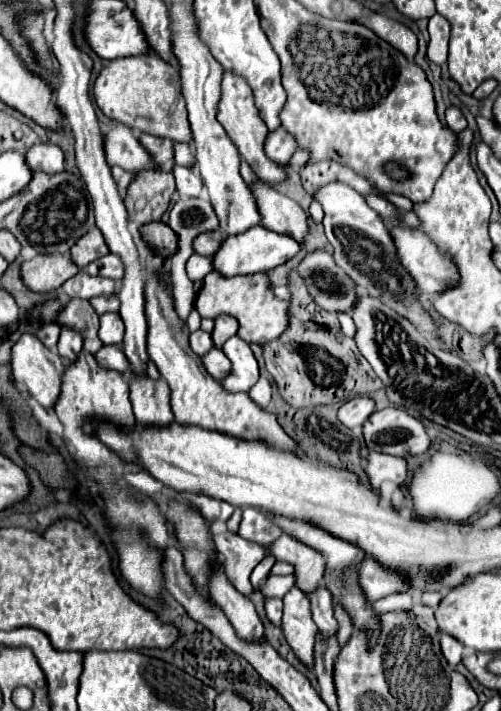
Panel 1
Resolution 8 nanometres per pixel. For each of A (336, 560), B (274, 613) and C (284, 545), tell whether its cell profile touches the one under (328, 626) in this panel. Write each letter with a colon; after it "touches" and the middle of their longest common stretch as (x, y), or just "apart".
A: touches (328, 589)
B: apart
C: touches (315, 588)

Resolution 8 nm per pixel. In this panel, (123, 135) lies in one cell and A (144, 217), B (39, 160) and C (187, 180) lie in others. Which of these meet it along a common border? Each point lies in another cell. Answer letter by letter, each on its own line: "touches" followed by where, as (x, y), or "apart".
A: touches (145, 168)
B: apart
C: apart

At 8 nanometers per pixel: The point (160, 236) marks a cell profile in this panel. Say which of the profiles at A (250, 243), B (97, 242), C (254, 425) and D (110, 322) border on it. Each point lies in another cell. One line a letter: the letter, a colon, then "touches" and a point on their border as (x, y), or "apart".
A: apart
B: apart
C: touches (153, 247)
D: apart

